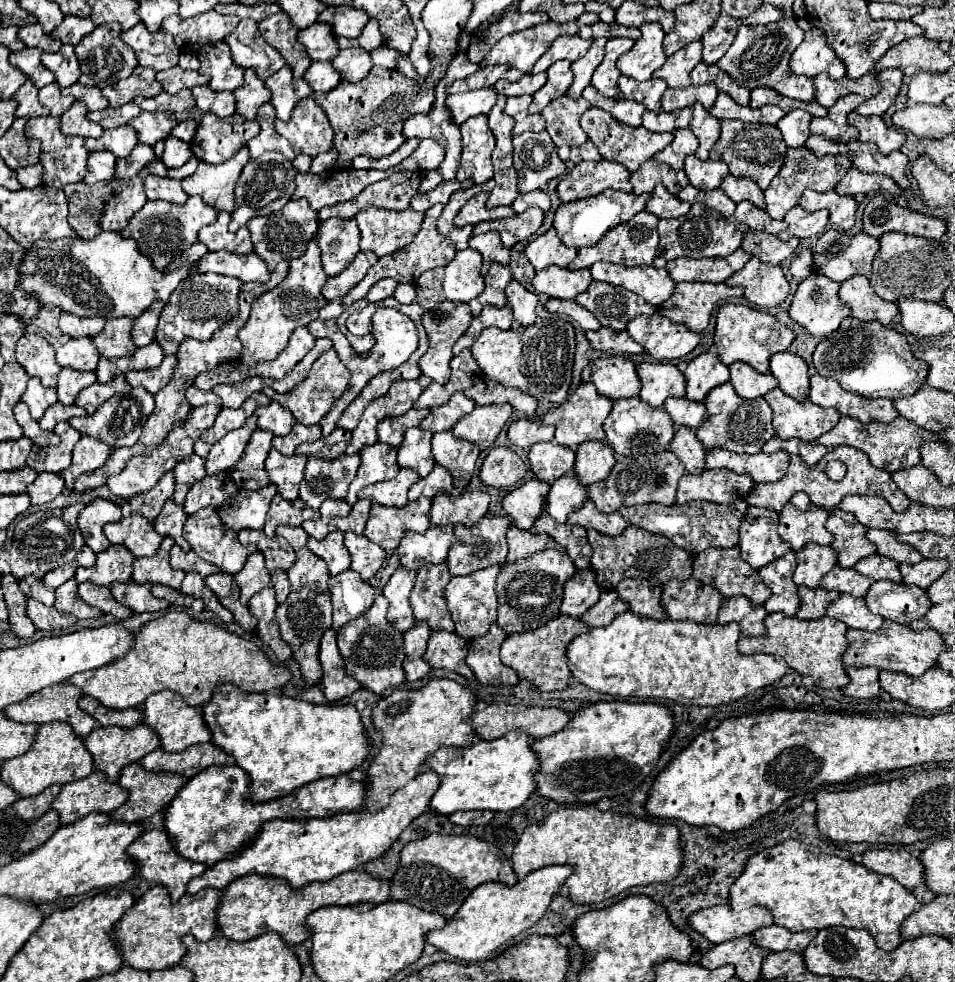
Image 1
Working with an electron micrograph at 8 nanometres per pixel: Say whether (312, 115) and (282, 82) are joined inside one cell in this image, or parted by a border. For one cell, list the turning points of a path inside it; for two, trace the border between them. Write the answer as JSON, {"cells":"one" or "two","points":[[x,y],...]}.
{"cells":"two","points":[[277,118],[285,122],[289,121],[292,111],[296,108],[298,101],[304,100],[308,97],[313,98]]}

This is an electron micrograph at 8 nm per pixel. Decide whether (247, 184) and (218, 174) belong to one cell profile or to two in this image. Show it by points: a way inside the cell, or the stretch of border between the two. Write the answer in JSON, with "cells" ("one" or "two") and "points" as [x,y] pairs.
{"cells":"two","points":[[231,214],[237,209],[234,197],[236,183],[240,178],[242,169],[251,158]]}

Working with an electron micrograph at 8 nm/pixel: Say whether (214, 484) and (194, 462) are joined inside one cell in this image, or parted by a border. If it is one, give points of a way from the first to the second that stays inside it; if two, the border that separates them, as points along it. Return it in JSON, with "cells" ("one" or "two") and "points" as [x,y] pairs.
{"cells":"two","points":[[183,505],[186,495],[190,490],[190,487],[192,487],[194,483],[197,483],[198,481],[204,479],[204,477],[207,477],[207,475]]}

